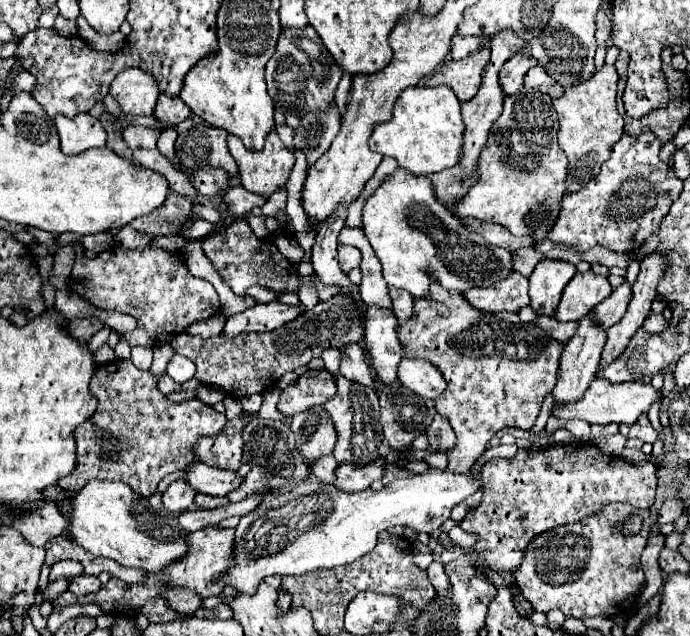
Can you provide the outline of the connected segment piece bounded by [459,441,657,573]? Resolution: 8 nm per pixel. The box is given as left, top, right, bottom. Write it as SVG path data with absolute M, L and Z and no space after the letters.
M581 441L553 445L539 453L521 449L511 461L493 459L483 467L481 479L483 501L465 515L459 527L479 535L473 549L481 553L491 569L509 573L519 567L523 549L531 537L553 529L555 525L583 521L615 501L629 503L637 509L649 509L657 489L655 465L651 461L627 463L621 457L603 455L593 443Z

